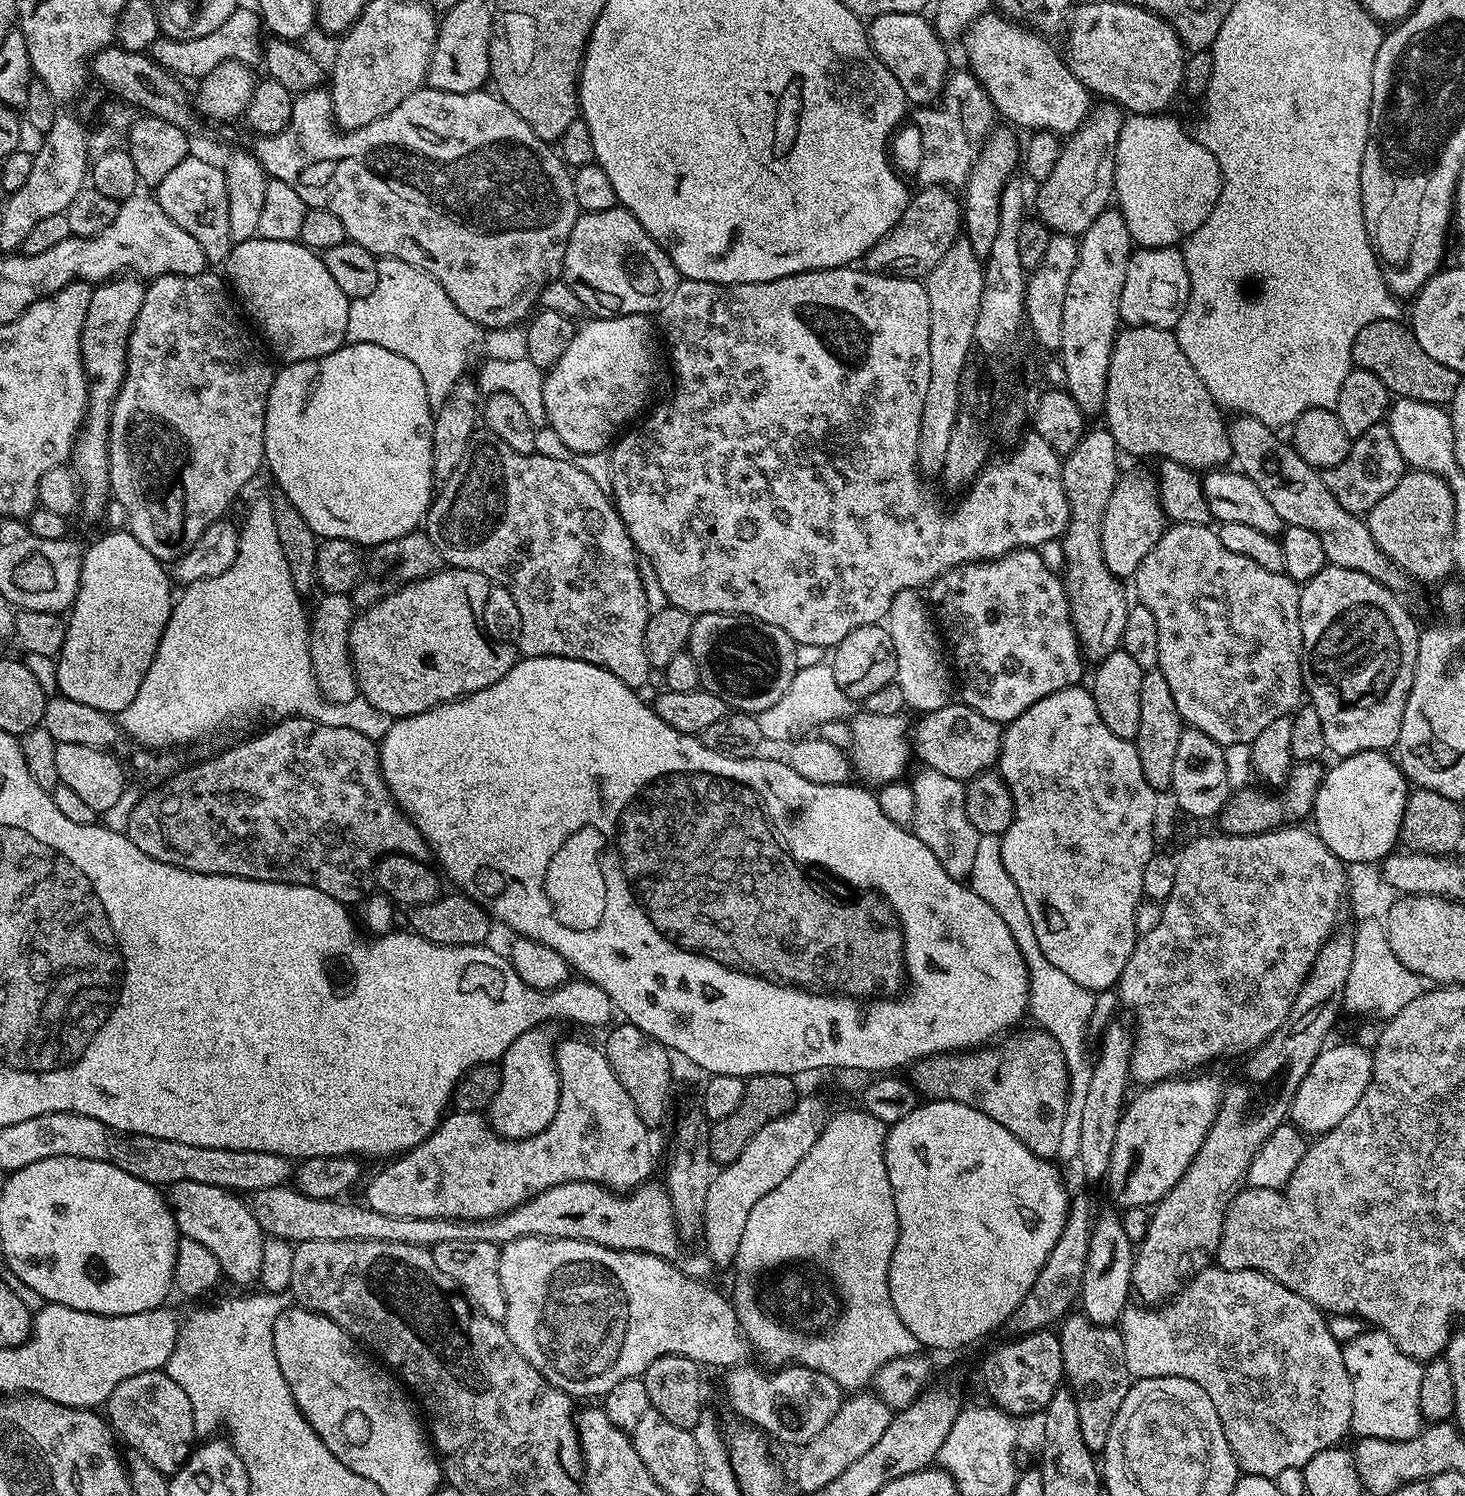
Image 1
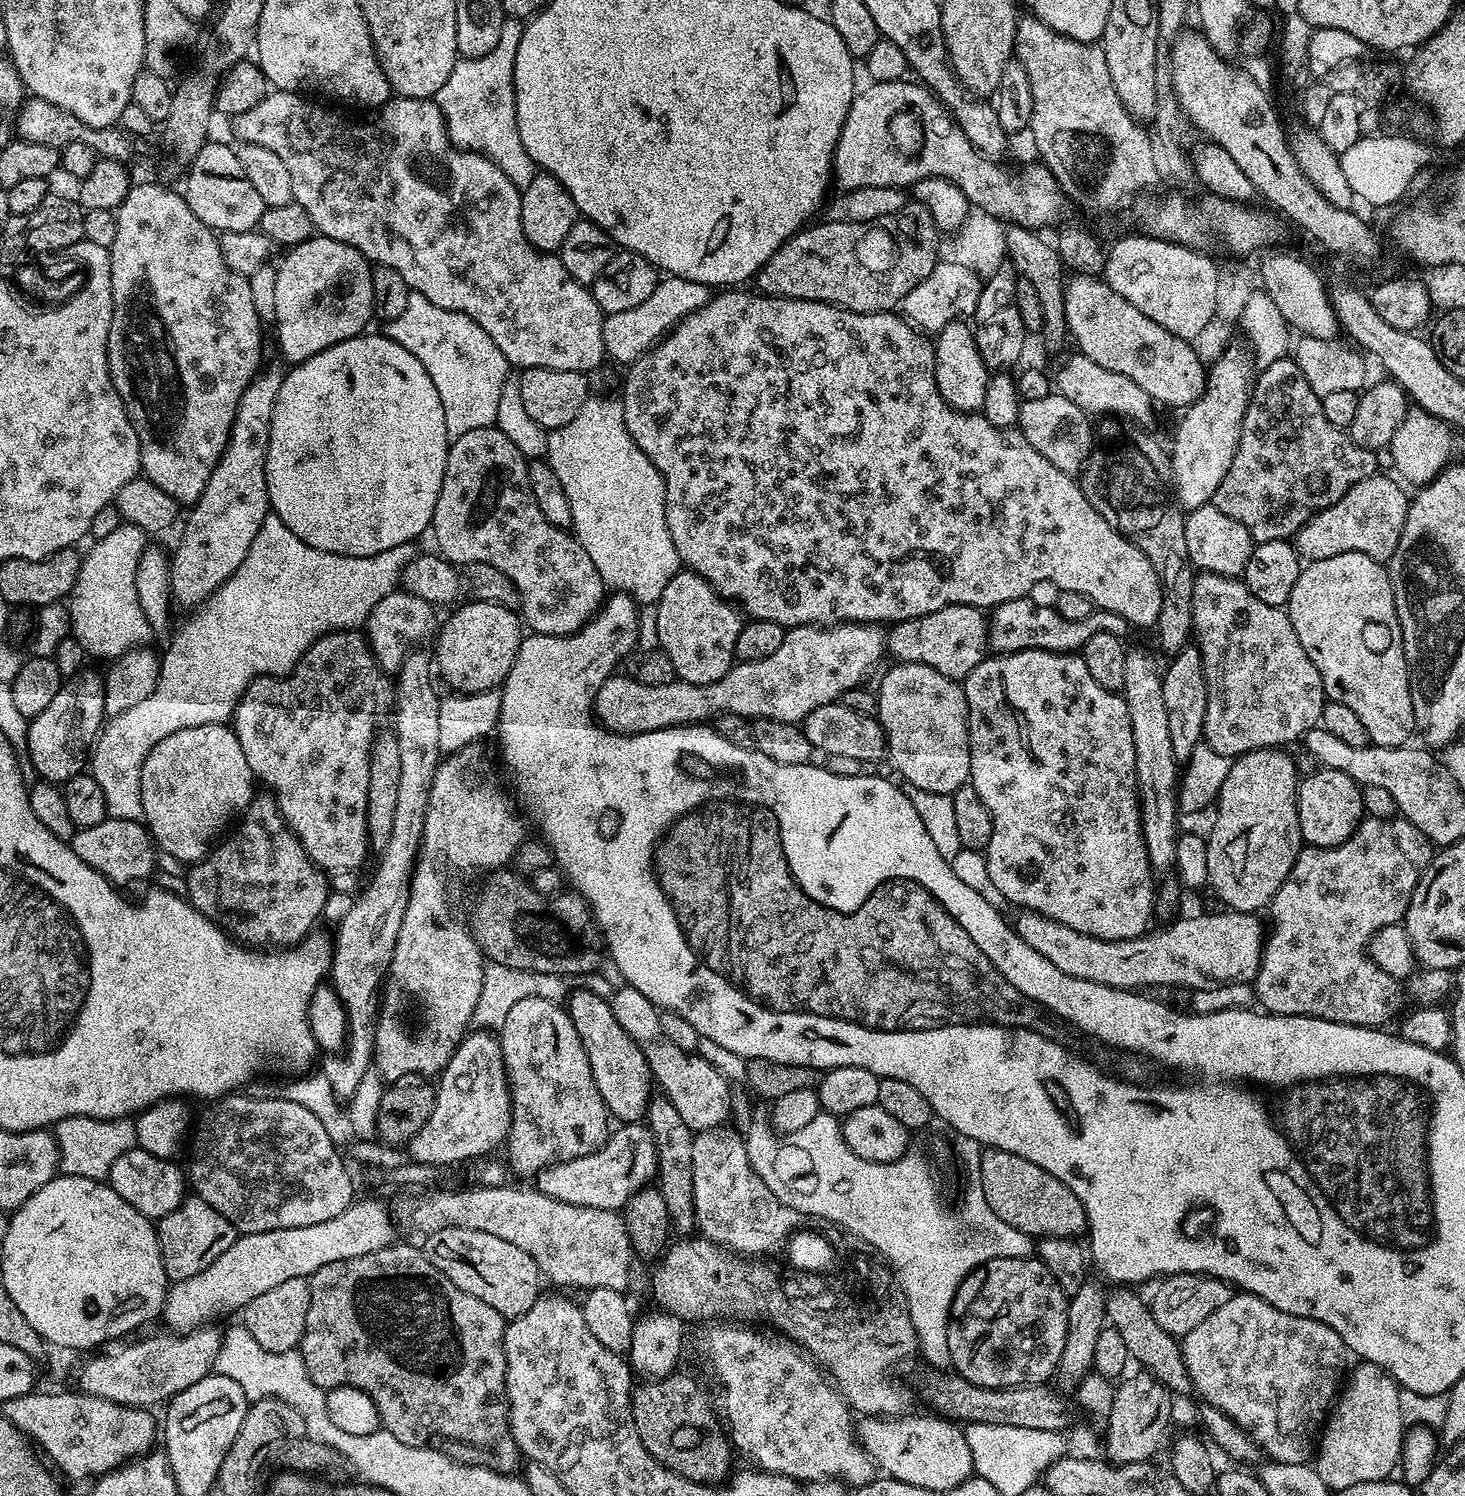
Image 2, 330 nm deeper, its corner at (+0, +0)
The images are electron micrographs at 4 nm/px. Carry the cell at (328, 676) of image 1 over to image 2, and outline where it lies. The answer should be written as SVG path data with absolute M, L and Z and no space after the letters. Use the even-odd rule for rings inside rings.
M403 590L386 594L386 598L382 598L382 602L374 606L374 610L370 610L366 621L366 639L378 666L384 672L399 672L410 650L423 645L420 644L423 640L431 641L437 635L436 612L437 609L430 602Z

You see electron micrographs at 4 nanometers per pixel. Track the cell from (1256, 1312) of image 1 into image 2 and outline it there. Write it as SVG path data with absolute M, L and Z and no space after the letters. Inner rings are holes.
M1233 1294L1230 1302L1218 1306L1218 1310L1214 1310L1214 1314L1210 1314L1210 1318L1204 1319L1198 1326L1194 1326L1194 1330L1190 1330L1190 1334L1182 1337L1180 1349L1186 1362L1186 1370L1192 1379L1195 1395L1200 1395L1204 1404L1212 1404L1218 1410L1225 1412L1239 1428L1244 1429L1252 1437L1252 1441L1259 1446L1261 1453L1269 1461L1277 1460L1287 1464L1306 1464L1313 1459L1322 1425L1342 1387L1346 1369L1349 1367L1348 1360L1350 1361L1348 1347L1344 1345L1342 1338L1338 1338L1338 1334L1334 1330L1330 1330L1330 1326L1326 1326L1320 1320L1314 1318L1302 1318L1298 1314L1278 1310L1274 1306L1270 1306L1270 1302L1266 1302L1257 1296Z

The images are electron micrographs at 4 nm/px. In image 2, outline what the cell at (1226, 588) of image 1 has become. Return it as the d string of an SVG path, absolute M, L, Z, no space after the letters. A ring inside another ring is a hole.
M1200 572L1194 579L1194 594L1192 595L1192 634L1194 646L1202 654L1202 666L1206 678L1206 722L1204 723L1203 743L1210 746L1210 750L1218 750L1218 754L1233 758L1253 752L1259 748L1278 748L1288 746L1291 740L1299 741L1307 732L1320 724L1320 715L1326 703L1322 674L1314 662L1310 662L1310 654L1302 650L1302 642L1298 642L1298 634L1294 634L1294 626L1290 622L1284 608L1266 606L1259 598L1254 598L1250 590L1244 585L1243 579L1235 576L1219 576L1213 572Z

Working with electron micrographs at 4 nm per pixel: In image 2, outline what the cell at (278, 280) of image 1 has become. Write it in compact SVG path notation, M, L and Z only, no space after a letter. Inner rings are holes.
M314 234L306 242L296 244L293 248L287 249L283 255L284 261L279 261L279 263L276 264L276 277L278 278L278 283L276 283L274 289L274 310L276 311L274 327L276 327L276 344L280 347L281 354L288 359L287 363L289 365L306 362L306 358L314 358L314 354L318 354L322 350L326 350L338 342L359 336L367 329L364 327L367 326L368 319L371 321L374 316L372 311L372 299L374 298L374 290L372 289L373 265L361 252L354 250L354 246L346 246L346 242L334 242L334 238L326 238L325 236Z

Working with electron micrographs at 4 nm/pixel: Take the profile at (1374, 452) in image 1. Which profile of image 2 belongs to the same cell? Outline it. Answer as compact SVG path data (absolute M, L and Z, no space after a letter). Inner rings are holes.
M1283 358L1259 369L1234 462L1230 462L1230 470L1226 470L1226 478L1222 478L1222 486L1218 486L1210 503L1222 510L1222 514L1234 518L1234 522L1242 522L1256 544L1288 540L1314 514L1326 510L1326 506L1334 506L1350 486L1377 475L1376 457L1375 451L1358 446L1345 429L1329 422L1322 411L1322 397L1310 390L1306 374L1302 374L1295 359Z

